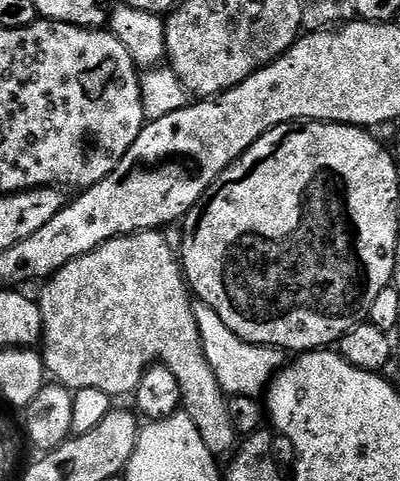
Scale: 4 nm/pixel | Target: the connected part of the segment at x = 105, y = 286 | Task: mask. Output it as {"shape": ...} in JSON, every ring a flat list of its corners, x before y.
{"shape":[[164,232,126,233,111,239,99,247,95,247,95,251,91,251,87,255,79,255,79,259,71,259,71,263,67,263,62,269,57,270,52,277,44,282,44,285,45,290,42,291,41,297,39,296,41,314,43,315,43,327,45,328,43,334,43,346,45,345,43,356,48,376,56,384,66,385,67,388,74,391,79,389,103,391,108,397,120,399,124,393,129,393,129,395,136,394,139,379,143,379,145,370,150,365,154,363,165,365,171,371,175,371,175,379,179,379,183,412,189,416,191,423,195,423,195,427,201,432,203,443,207,443,207,451,211,451,214,457,218,459,225,459,236,450,239,444,239,435,231,423,231,415,227,412,227,407,229,406,227,395,221,390,221,384,217,378,216,371,207,363,207,355,203,351,203,343,201,342,201,332,193,314,195,301,187,286,185,274,178,256,175,254,174,246,170,245,169,238]]}

